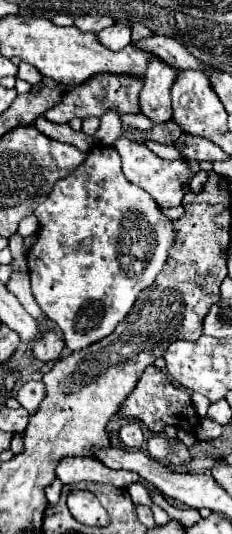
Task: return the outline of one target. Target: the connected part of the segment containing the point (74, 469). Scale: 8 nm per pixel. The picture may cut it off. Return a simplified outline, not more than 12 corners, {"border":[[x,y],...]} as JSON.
{"border":[[69,456],[57,466],[63,484],[101,482],[127,488],[139,482],[129,470],[109,470],[89,456]]}

